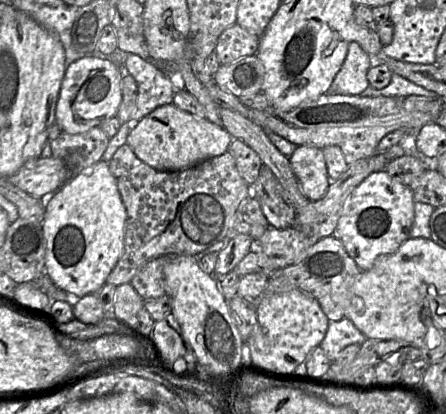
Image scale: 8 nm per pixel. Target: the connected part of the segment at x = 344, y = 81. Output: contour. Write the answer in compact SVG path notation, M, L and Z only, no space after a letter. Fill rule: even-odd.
M350 42L343 64L330 86L329 93L361 95L370 85L367 72L373 64L374 59L358 42Z

